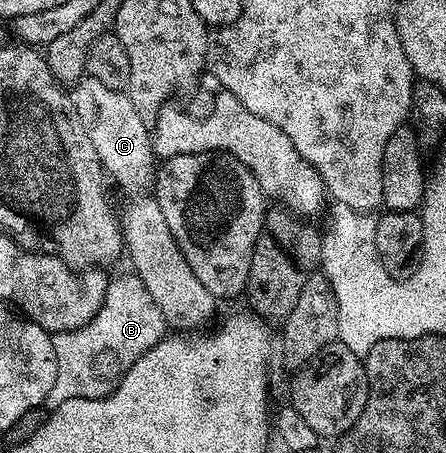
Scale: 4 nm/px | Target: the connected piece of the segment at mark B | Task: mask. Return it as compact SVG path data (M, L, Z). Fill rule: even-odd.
M126 273L108 281L105 300L89 324L54 335L57 380L53 380L53 388L49 388L48 407L60 406L74 398L106 398L125 372L168 333L165 316L153 302L149 288L135 273Z

